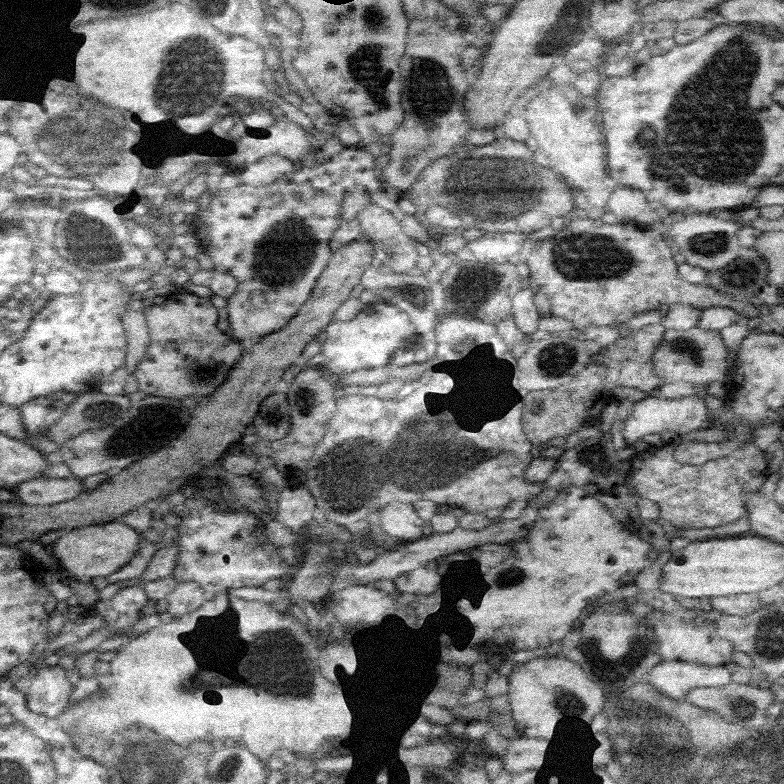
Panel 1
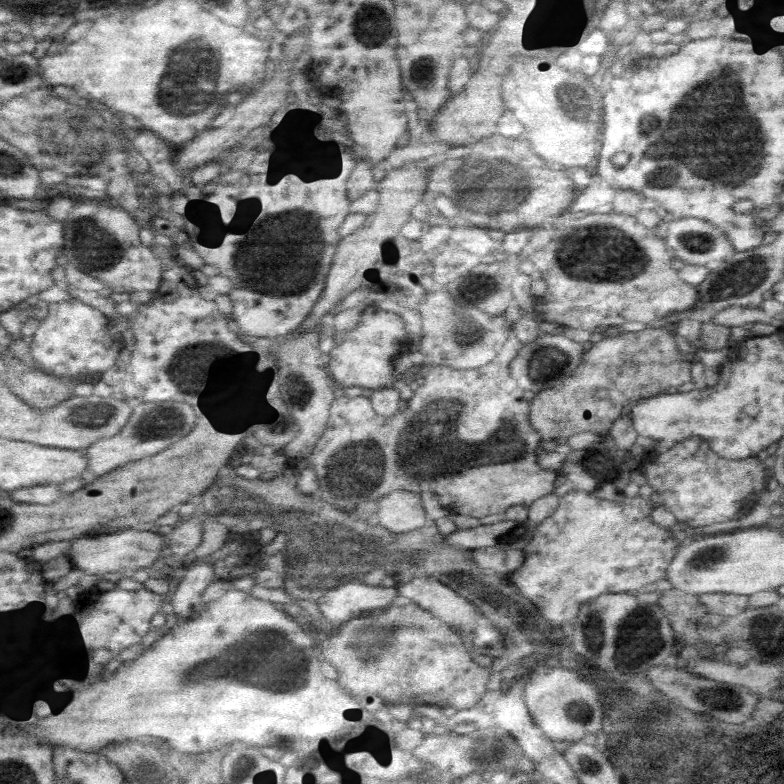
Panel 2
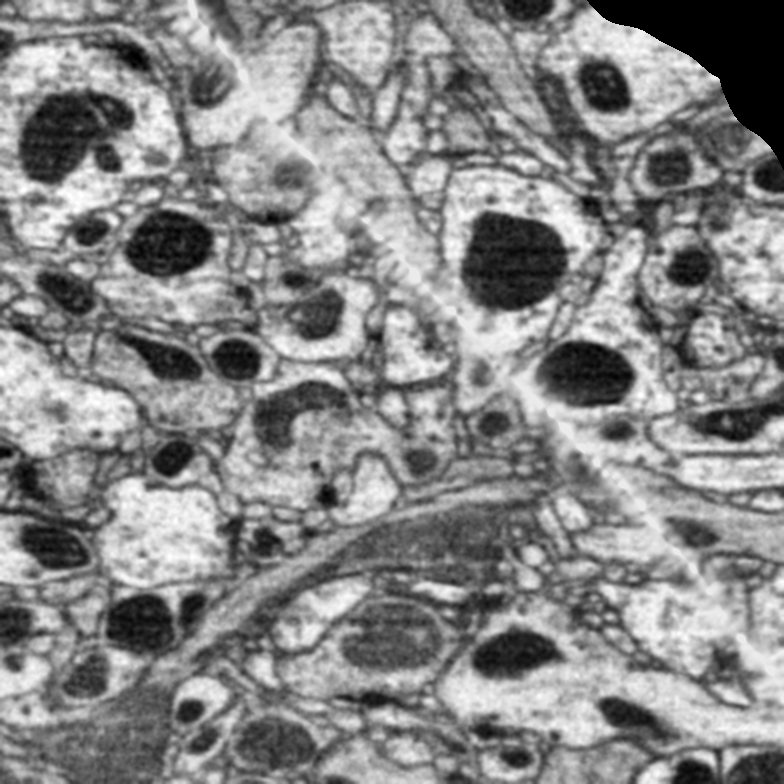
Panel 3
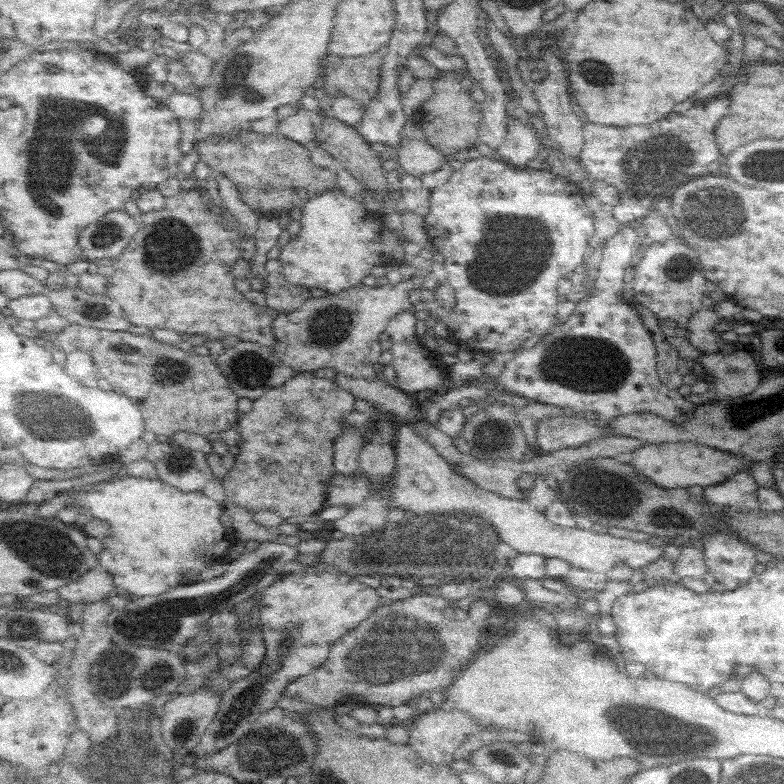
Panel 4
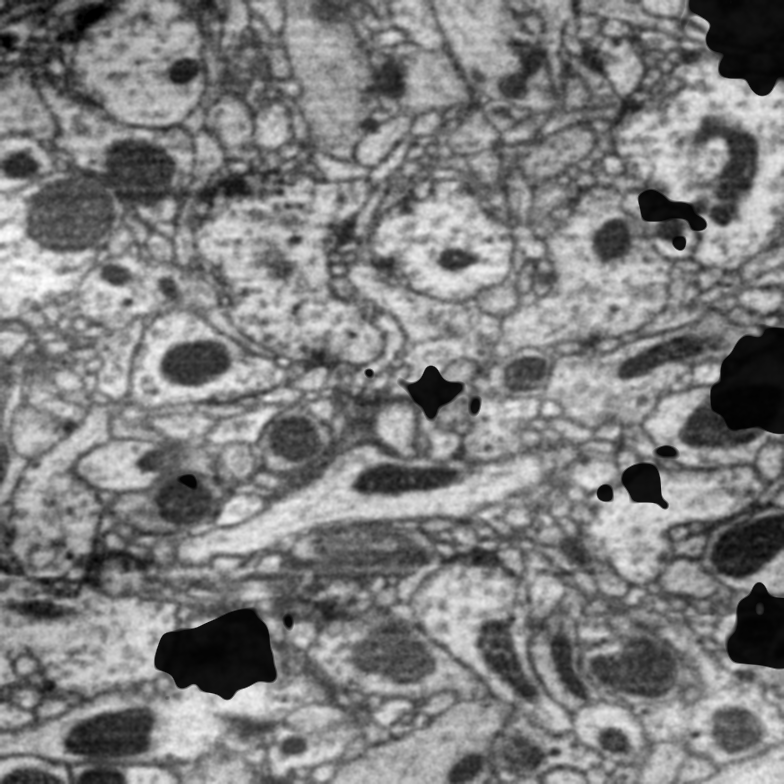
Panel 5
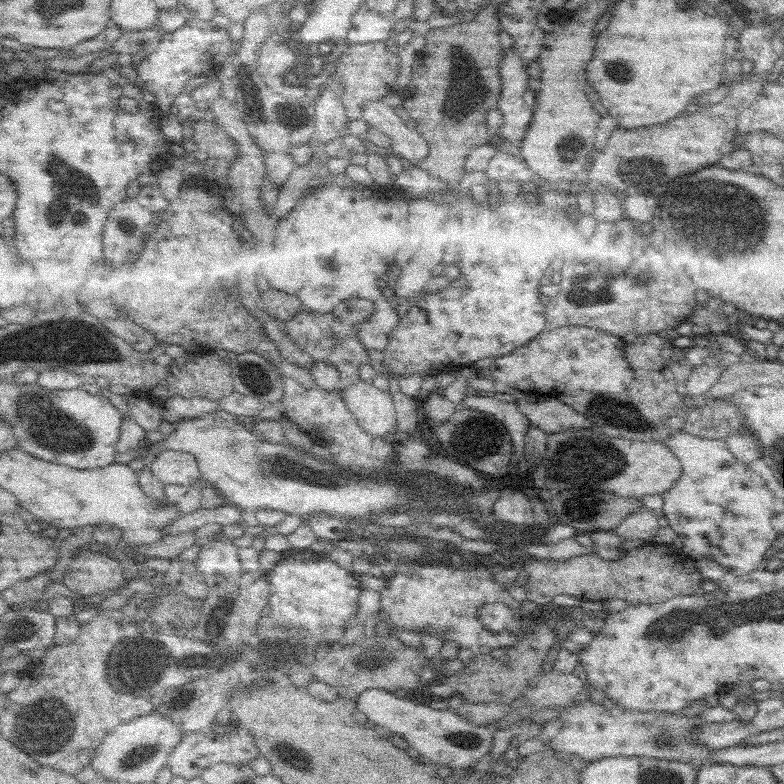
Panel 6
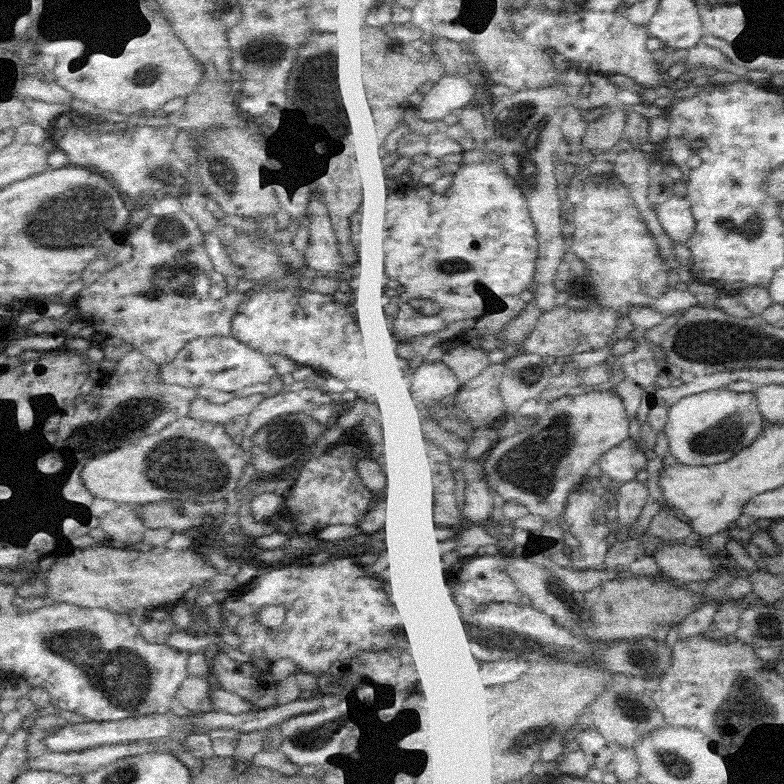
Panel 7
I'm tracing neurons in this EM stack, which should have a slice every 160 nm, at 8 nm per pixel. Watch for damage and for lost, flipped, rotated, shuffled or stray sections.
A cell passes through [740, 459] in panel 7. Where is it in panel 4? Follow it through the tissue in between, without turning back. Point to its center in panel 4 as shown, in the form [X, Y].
[159, 538]

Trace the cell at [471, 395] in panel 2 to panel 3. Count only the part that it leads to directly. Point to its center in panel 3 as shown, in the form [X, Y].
[300, 429]

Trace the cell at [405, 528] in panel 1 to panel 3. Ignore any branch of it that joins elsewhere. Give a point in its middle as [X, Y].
[374, 492]

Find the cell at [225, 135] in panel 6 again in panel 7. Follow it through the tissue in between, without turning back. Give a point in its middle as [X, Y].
[604, 133]

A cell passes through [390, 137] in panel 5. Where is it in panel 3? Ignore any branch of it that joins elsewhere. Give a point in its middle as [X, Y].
[429, 176]

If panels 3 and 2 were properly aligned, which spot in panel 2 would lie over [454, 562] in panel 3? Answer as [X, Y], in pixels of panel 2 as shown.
[323, 569]

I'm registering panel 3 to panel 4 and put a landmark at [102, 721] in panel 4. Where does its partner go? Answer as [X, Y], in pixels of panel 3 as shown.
[96, 714]

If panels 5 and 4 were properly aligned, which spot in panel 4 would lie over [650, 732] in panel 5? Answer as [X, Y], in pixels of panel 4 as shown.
[133, 732]

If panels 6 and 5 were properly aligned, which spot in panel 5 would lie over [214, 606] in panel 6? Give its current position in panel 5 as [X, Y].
[559, 606]

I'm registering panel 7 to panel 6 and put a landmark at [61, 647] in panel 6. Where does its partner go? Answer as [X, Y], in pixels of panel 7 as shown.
[730, 644]

